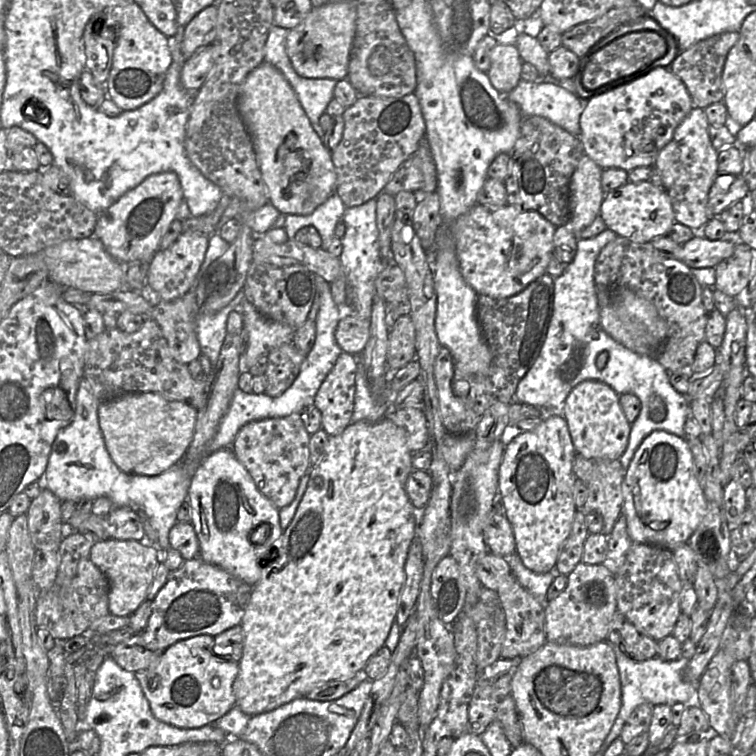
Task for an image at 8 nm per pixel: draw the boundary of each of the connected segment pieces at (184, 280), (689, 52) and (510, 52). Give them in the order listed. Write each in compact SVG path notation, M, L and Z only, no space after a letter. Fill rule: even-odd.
M181 233L170 247L154 254L147 274L148 288L163 301L183 296L194 287L194 280L204 261L208 244L209 236Z
M725 32L699 41L685 51L679 51L669 68L687 87L694 107L705 109L713 103L723 102L725 96L722 80L724 64L730 49L738 39L739 32Z
M506 37L491 51L491 65L487 71L491 84L501 94L508 94L522 79L522 64L515 43Z

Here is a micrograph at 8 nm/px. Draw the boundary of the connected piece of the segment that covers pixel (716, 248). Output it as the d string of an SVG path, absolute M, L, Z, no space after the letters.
M698 233L680 248L679 260L691 269L717 266L733 254L738 243L728 239L710 240Z

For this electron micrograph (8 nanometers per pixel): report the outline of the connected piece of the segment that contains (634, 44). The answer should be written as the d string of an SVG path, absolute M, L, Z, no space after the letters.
M634 31L616 38L594 54L581 58L581 82L585 89L596 90L610 82L621 81L634 75L634 72L651 65L665 55L666 40L654 31Z

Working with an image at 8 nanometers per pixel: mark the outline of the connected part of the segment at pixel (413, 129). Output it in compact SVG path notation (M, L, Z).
M415 92L402 97L358 96L354 104L345 108L344 131L331 159L337 174L336 194L346 207L359 206L376 198L398 168L418 149L426 136L426 126L419 99Z

